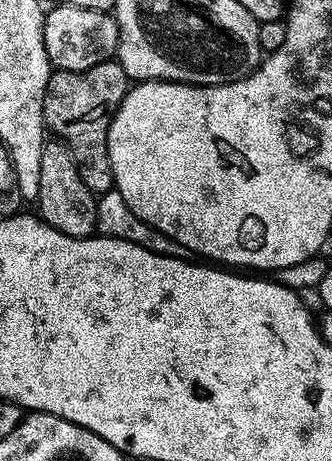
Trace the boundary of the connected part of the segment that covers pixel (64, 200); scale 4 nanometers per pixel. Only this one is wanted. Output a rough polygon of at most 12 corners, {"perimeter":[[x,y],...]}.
{"perimeter":[[45,142],[39,218],[70,237],[97,230],[97,196],[67,143]]}

